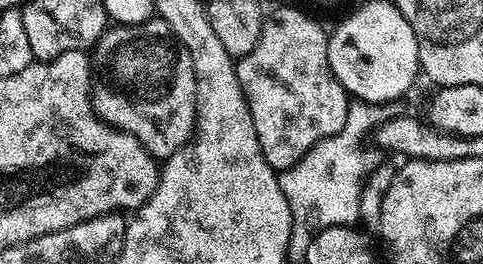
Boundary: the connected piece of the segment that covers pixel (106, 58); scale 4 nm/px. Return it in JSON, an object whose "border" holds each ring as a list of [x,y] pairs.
{"border":[[[153,18],[141,24],[117,24],[105,28],[103,34],[96,39],[96,43],[91,49],[90,63],[92,65],[92,108],[105,124],[118,129],[119,132],[125,132],[134,138],[138,138],[140,145],[160,162],[173,156],[183,144],[191,140],[196,126],[196,79],[194,78],[194,66],[186,46],[180,44],[180,40],[172,33],[166,21]]]}

